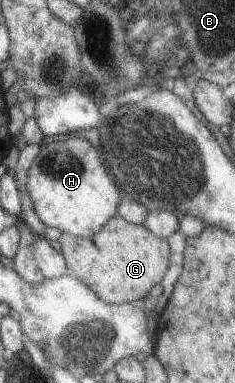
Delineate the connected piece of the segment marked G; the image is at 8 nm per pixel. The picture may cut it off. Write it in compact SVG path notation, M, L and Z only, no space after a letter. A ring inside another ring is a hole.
M118 216L112 217L88 238L62 233L58 241L67 264L67 274L80 279L98 298L113 305L140 302L164 278L171 258L166 239L152 234L144 225Z

